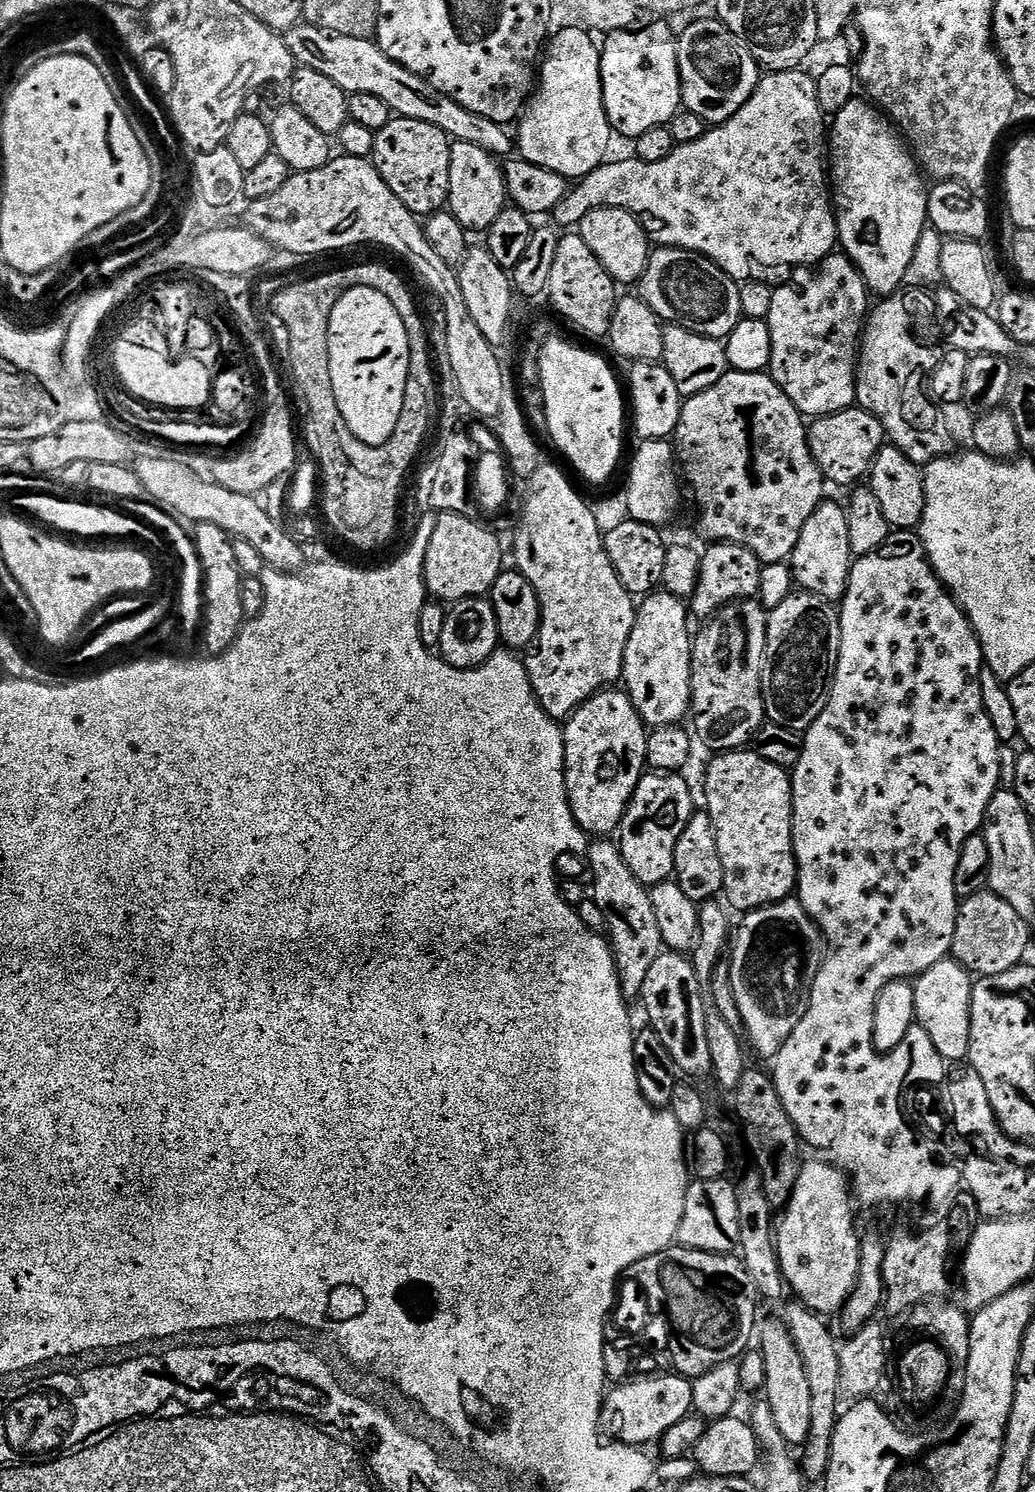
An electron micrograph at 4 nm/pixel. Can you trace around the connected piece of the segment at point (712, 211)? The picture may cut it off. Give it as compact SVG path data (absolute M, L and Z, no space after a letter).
M793 70L791 72L768 72L761 75L760 85L750 94L750 102L734 114L726 122L709 127L708 133L698 142L686 142L676 145L676 149L662 162L642 162L635 158L629 160L609 159L607 162L599 164L593 172L586 174L582 179L575 181L569 187L568 192L558 202L554 213L555 223L561 229L575 229L590 214L590 210L595 208L617 208L633 212L636 216L657 220L660 224L668 227L668 236L671 247L688 248L691 252L702 254L716 263L722 271L732 280L743 282L753 279L757 275L759 268L792 268L795 264L799 266L815 266L827 256L833 255L838 248L838 212L834 207L834 196L830 191L830 172L826 167L826 113L818 106L818 94L816 93L816 81L810 75L807 76L804 70Z

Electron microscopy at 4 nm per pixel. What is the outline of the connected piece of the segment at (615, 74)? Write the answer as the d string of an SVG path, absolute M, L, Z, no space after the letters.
M656 22L641 32L625 30L613 32L603 41L600 54L600 73L602 74L602 94L604 109L613 133L617 137L629 136L635 138L646 134L646 130L654 130L654 126L667 126L676 112L681 111L680 71L676 57L677 33L672 33L671 23Z

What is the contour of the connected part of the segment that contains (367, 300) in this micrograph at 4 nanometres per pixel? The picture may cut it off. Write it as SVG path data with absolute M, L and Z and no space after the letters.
M352 288L330 314L328 327L328 357L330 358L330 379L334 384L334 398L342 418L346 418L348 431L364 446L384 446L393 439L405 397L407 380L412 368L412 344L408 341L410 329L402 322L394 302L377 288Z

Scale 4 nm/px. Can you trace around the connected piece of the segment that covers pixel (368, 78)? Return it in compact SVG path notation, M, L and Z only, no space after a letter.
M307 22L298 23L293 28L287 29L283 33L283 37L290 54L296 59L297 65L318 70L320 74L326 74L326 78L330 78L330 82L337 84L343 92L375 94L377 98L382 98L382 102L386 102L386 106L390 106L390 110L396 116L430 122L434 126L438 126L438 130L445 132L453 141L470 142L474 146L482 146L482 150L491 152L497 158L508 158L513 155L514 136L513 133L512 136L508 133L509 129L505 125L490 122L490 118L482 118L482 114L474 114L470 110L466 110L466 106L454 102L454 98L442 94L442 90L434 90L434 86L430 86L430 82L418 78L418 74L412 74L410 70L406 70L398 62L390 59L379 48L375 39L363 40L362 38L334 36L331 32Z

